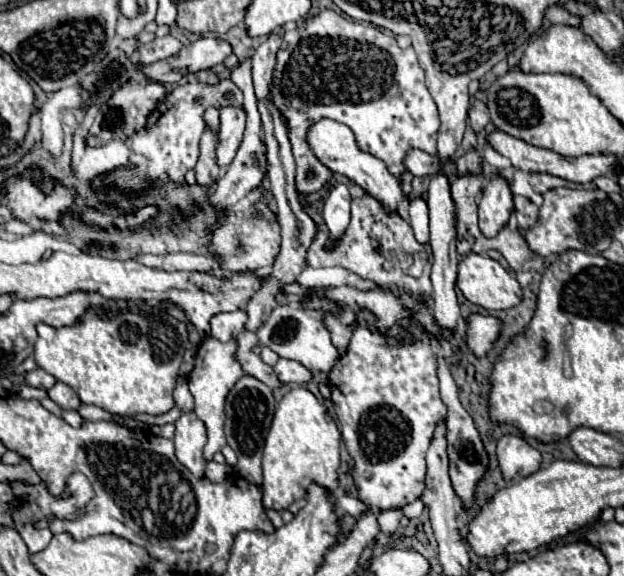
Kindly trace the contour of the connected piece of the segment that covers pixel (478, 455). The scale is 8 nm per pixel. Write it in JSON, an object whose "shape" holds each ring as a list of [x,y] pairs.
{"shape":[[[436,356],[436,360],[438,360],[440,398],[442,398],[442,402],[448,408],[448,414],[446,414],[446,426],[448,426],[446,438],[448,438],[448,456],[450,456],[450,480],[452,480],[452,488],[456,490],[460,500],[466,506],[470,506],[472,504],[472,496],[476,492],[476,484],[478,484],[478,480],[484,476],[484,472],[488,468],[488,456],[486,456],[486,450],[482,446],[482,440],[480,440],[480,436],[478,436],[478,432],[474,428],[474,422],[472,422],[470,414],[462,408],[460,400],[456,398],[458,388],[456,388],[456,382],[454,382],[452,374],[450,374],[448,362],[442,356]]]}

